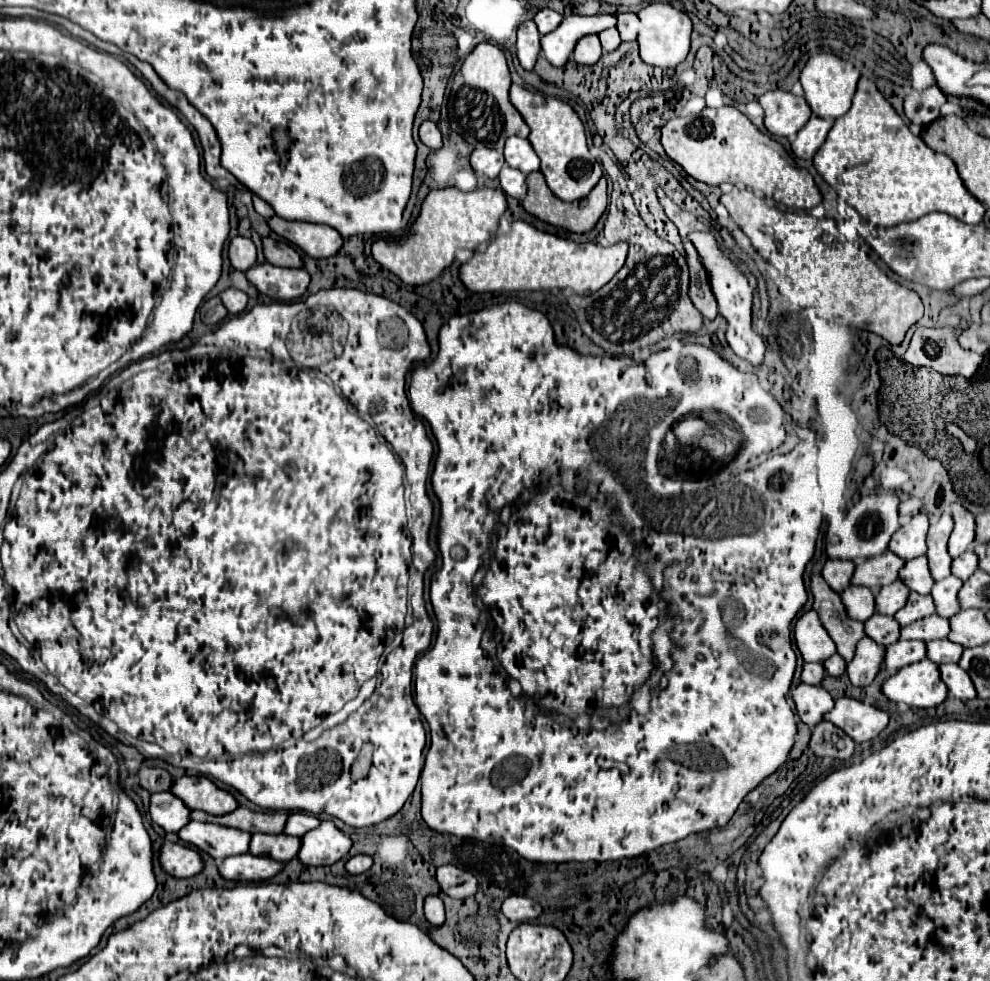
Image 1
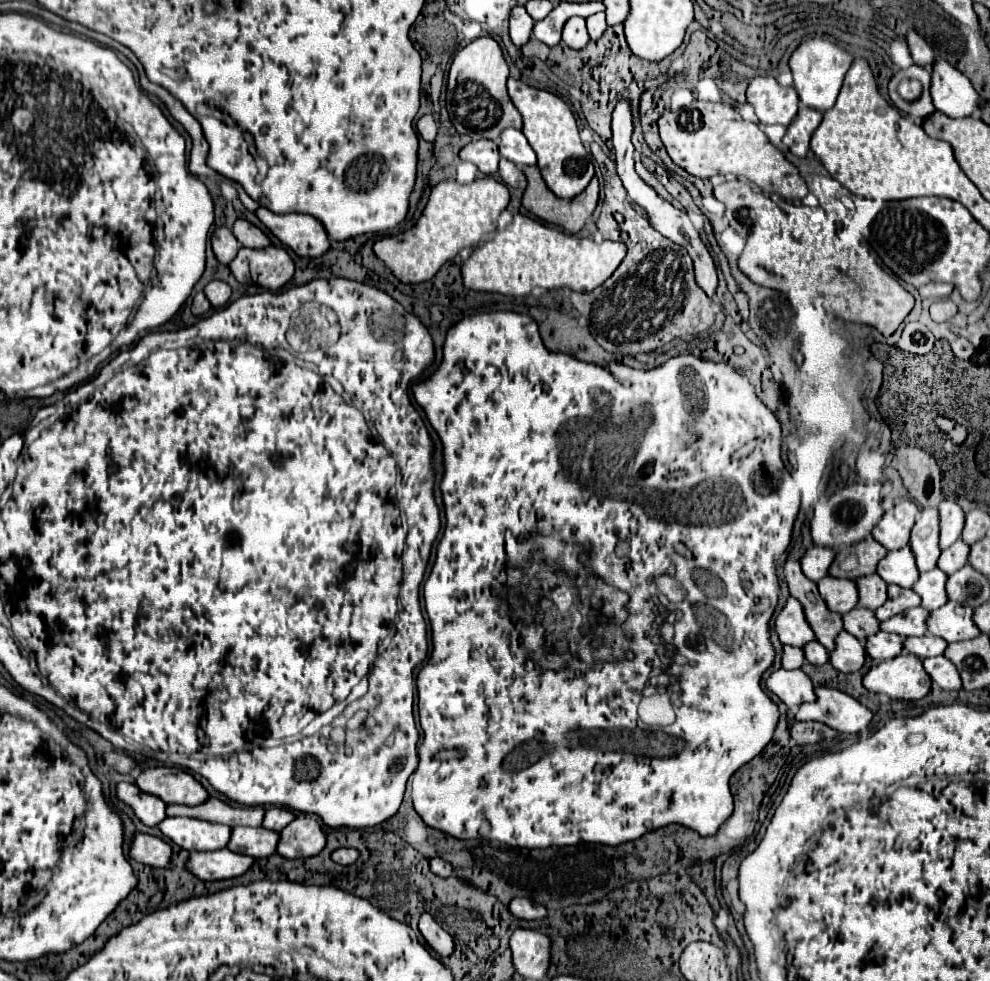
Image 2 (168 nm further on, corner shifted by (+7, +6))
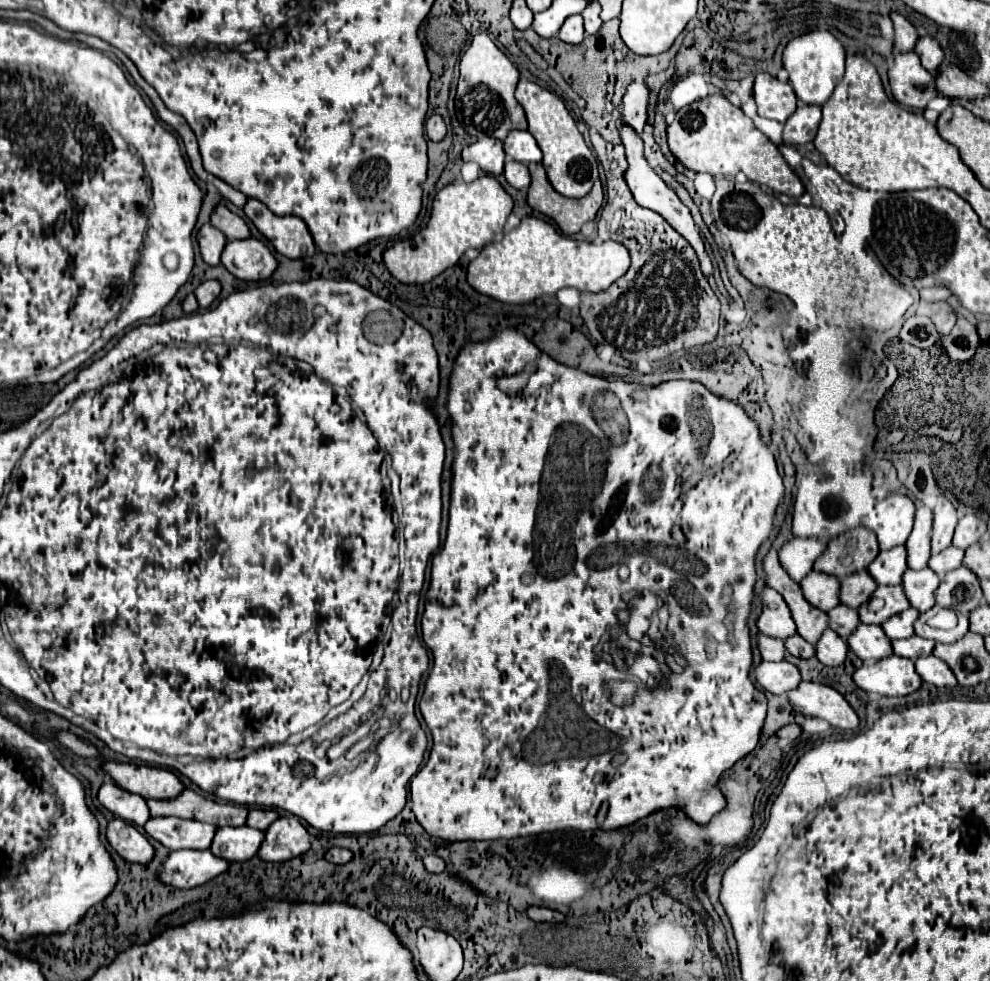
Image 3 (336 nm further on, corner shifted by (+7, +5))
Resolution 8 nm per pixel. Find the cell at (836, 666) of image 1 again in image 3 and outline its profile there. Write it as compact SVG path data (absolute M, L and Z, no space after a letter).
M790 635L786 641L784 641L784 647L790 655L794 657L802 657L802 659L810 659L814 657L814 647L808 643L808 641L802 641L802 637L798 635Z

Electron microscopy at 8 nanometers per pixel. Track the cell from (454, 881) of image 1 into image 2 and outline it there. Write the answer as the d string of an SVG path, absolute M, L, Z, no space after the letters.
M432 858L430 860L430 868L432 868L432 872L436 874L436 876L442 876L442 878L450 878L452 876L452 864L448 864L446 860L442 860L442 858Z

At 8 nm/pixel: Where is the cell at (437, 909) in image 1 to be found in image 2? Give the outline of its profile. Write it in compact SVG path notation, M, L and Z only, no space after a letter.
M424 912L420 916L420 922L418 922L418 928L420 928L420 934L424 936L424 940L436 950L440 952L440 956L450 956L452 954L452 948L454 948L454 940L452 936L442 930L442 926L434 920L434 916L430 912Z

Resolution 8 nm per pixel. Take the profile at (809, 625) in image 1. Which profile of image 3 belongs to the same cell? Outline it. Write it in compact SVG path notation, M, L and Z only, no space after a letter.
M764 587L760 593L760 601L762 601L762 611L756 619L756 627L760 633L776 639L786 639L796 633L788 605L782 601L782 597L778 597L774 589Z

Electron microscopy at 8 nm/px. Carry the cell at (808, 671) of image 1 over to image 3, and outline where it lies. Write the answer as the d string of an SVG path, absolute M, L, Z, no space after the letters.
M758 635L758 649L760 649L762 659L766 659L766 661L782 661L784 653L786 653L784 643L780 639L774 639L768 635Z

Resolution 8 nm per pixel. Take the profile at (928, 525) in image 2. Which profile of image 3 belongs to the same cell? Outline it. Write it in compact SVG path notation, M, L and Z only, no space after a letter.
M922 505L916 509L914 529L906 541L908 569L924 569L930 559L930 535L932 535L932 511Z

